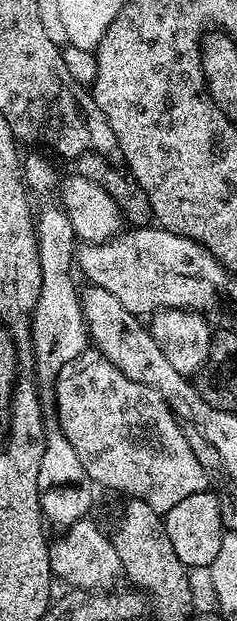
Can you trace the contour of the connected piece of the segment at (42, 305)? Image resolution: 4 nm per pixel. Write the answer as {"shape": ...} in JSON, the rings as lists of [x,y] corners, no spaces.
{"shape":[[[54,207],[38,212],[35,217],[37,230],[37,250],[41,264],[41,290],[39,303],[31,319],[31,339],[37,368],[35,376],[38,382],[56,382],[59,371],[71,359],[75,359],[84,349],[90,348],[89,329],[85,326],[85,316],[81,310],[78,286],[73,286],[73,277],[69,274],[75,265],[75,238],[71,219],[67,219],[64,209]]]}

